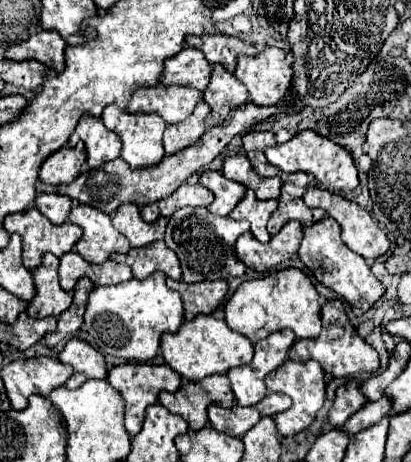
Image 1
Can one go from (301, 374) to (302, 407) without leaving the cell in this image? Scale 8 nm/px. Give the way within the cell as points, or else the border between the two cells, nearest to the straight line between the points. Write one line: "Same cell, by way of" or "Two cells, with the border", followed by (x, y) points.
Same cell, by way of (304, 391)

